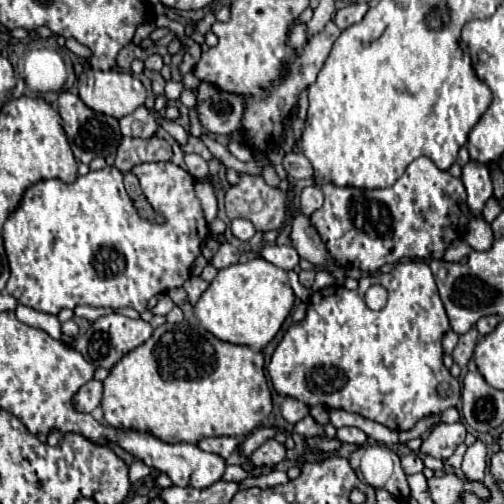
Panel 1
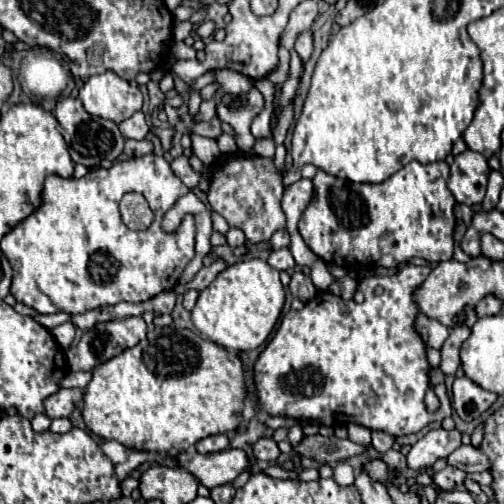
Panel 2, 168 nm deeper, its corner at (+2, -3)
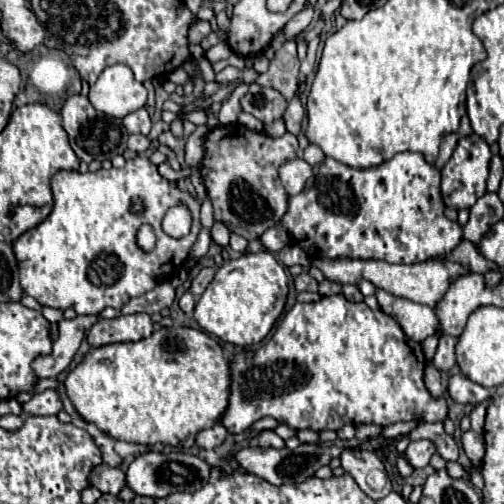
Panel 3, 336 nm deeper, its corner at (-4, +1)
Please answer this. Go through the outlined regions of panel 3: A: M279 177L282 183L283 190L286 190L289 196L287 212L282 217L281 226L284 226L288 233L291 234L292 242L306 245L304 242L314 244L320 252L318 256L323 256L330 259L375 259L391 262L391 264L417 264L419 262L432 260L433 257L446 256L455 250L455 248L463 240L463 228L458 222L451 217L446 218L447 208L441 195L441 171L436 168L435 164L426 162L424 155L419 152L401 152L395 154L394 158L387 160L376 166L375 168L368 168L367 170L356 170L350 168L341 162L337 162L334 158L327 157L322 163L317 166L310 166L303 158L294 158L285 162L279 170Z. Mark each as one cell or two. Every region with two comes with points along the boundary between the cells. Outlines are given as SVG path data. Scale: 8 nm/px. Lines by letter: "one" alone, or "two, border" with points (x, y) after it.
A: two, border (313, 166), (310, 181), (302, 191), (289, 197)

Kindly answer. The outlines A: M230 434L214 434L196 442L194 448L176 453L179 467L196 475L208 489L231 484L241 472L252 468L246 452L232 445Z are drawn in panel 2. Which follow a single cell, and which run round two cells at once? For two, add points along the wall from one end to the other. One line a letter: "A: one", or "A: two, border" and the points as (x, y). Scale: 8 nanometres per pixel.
A: two, border (232, 445), (209, 453), (199, 453), (193, 449)

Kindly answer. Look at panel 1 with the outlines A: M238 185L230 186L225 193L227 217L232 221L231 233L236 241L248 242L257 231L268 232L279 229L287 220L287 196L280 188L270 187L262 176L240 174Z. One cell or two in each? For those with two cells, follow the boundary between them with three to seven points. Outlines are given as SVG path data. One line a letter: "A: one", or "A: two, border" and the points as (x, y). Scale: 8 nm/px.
A: two, border (232, 220), (236, 217), (247, 218), (257, 230)

